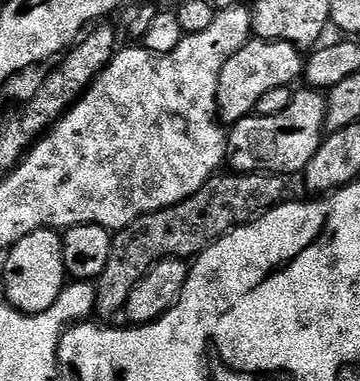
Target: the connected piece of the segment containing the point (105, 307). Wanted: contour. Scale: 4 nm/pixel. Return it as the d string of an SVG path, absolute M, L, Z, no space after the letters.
M244 172L241 174L215 174L206 187L192 194L176 206L156 210L136 218L126 228L113 233L112 258L108 258L108 270L97 281L97 315L114 316L123 311L132 290L161 260L171 258L197 258L204 250L238 228L259 220L266 212L271 212L287 199L287 177L276 176L272 172Z

